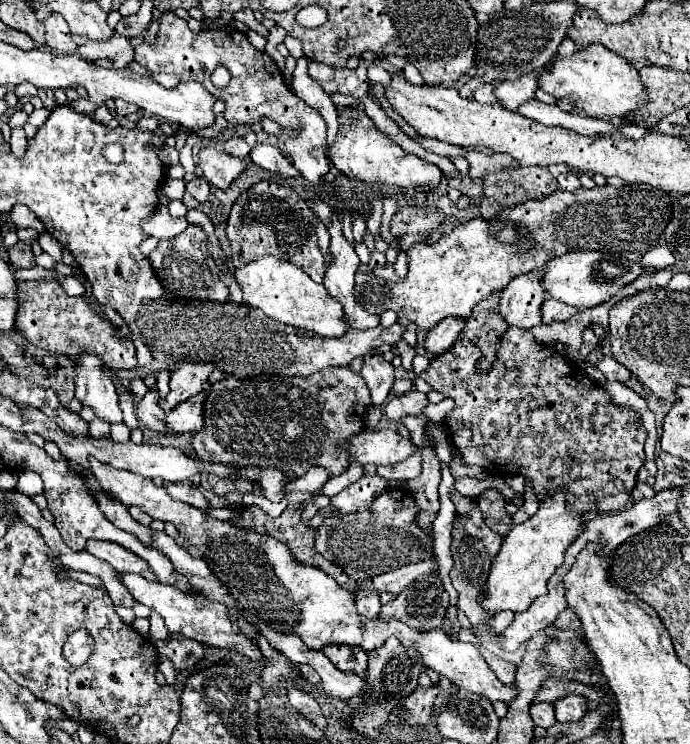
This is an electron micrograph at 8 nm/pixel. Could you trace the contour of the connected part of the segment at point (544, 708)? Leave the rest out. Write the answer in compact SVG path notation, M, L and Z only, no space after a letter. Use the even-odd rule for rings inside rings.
M535 702L531 704L531 718L535 722L535 726L541 728L551 728L557 720L555 720L555 706L549 702Z

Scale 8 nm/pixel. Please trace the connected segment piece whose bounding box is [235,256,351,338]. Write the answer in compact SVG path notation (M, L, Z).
M275 256L259 258L243 268L237 268L235 278L243 290L245 304L263 310L267 316L283 324L313 330L323 338L343 336L351 328L349 322L345 320L341 302L333 300L333 296L325 292L323 284L315 284L301 268L289 264L287 260L277 260Z

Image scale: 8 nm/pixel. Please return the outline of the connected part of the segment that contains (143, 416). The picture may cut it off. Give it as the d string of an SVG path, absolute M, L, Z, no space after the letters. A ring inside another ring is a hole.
M149 390L145 394L145 398L137 404L135 412L137 412L139 422L143 422L145 428L157 430L157 432L167 432L167 428L165 428L165 412L159 406L157 390Z

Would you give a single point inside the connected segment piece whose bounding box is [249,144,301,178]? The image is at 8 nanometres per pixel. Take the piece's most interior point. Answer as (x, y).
(268, 157)

